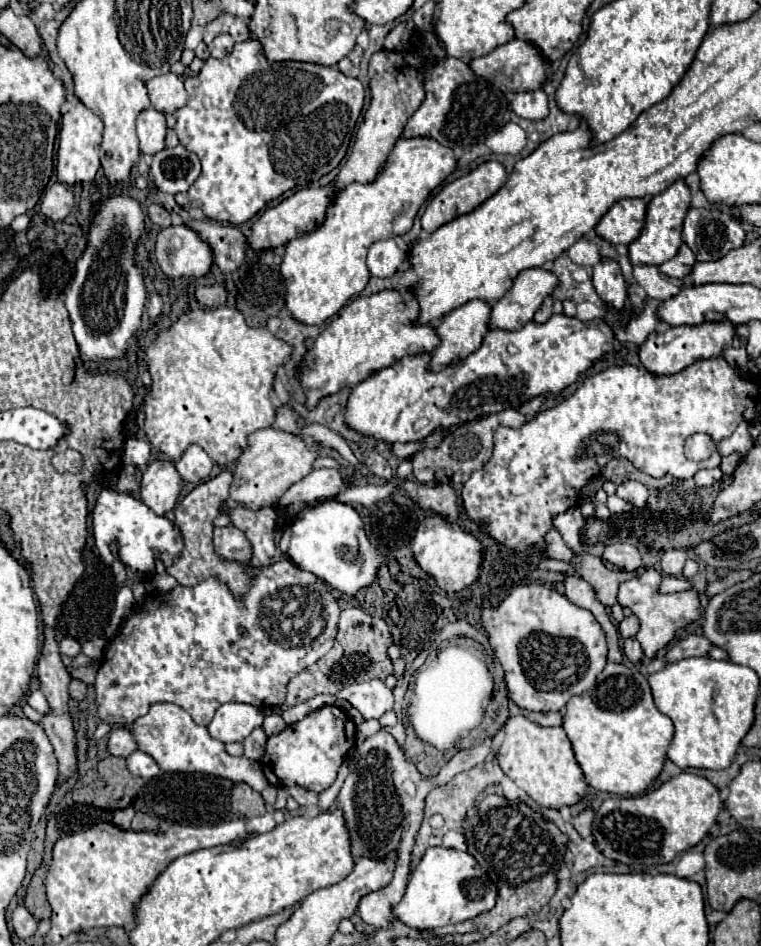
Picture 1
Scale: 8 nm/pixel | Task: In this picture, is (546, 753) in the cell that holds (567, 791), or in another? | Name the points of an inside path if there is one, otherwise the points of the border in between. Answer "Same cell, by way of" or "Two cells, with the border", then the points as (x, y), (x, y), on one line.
Same cell, by way of (550, 777)

